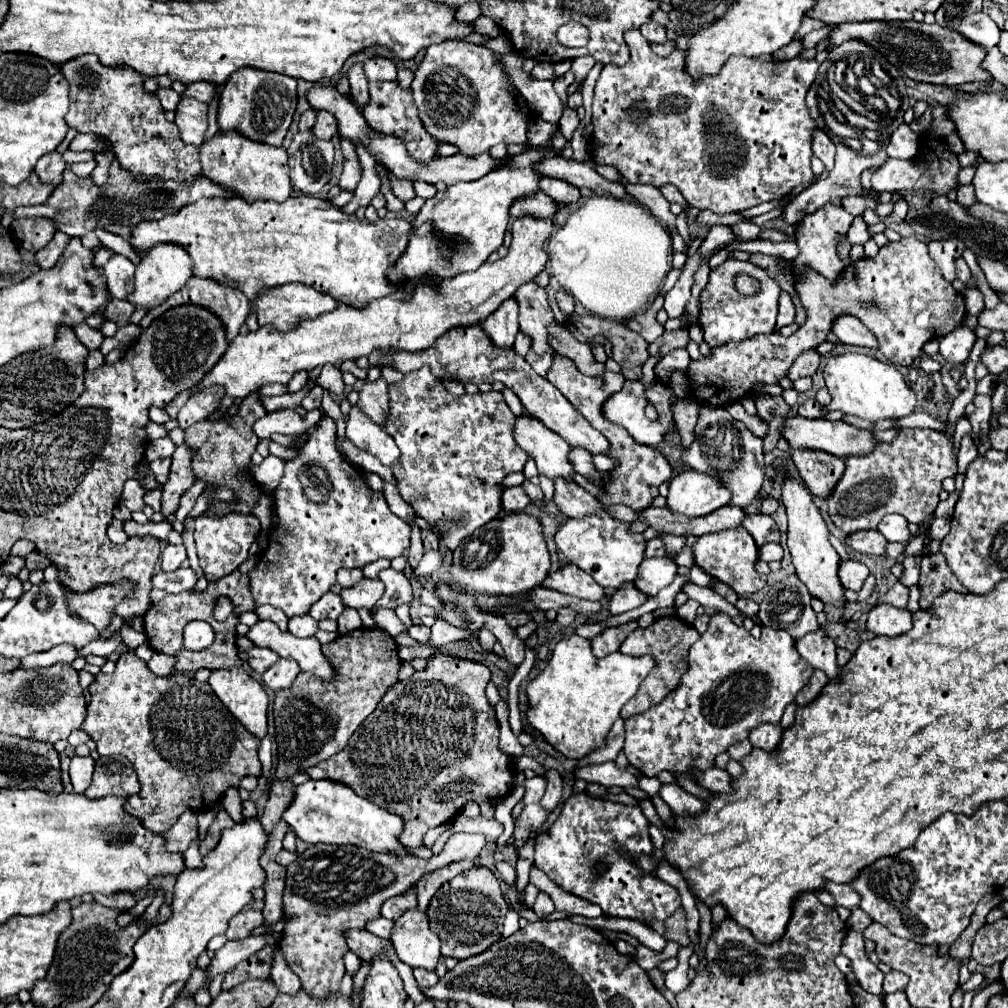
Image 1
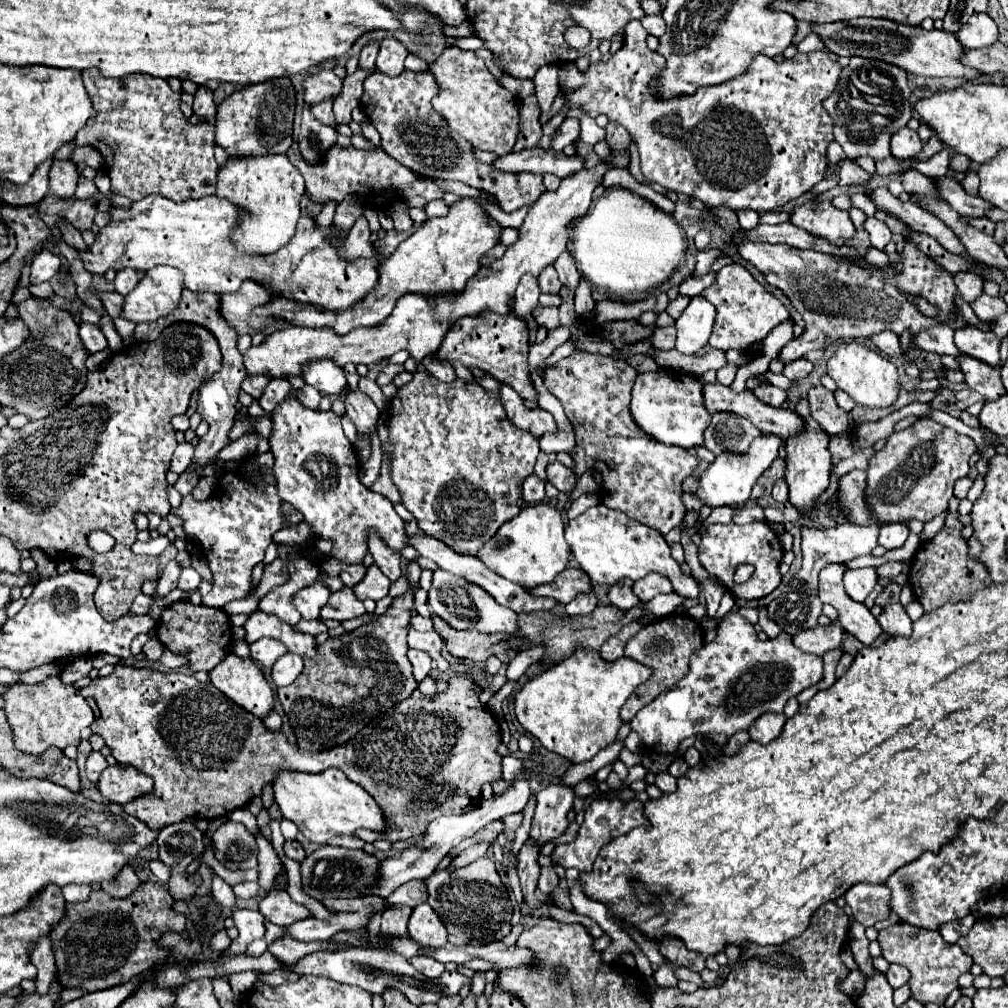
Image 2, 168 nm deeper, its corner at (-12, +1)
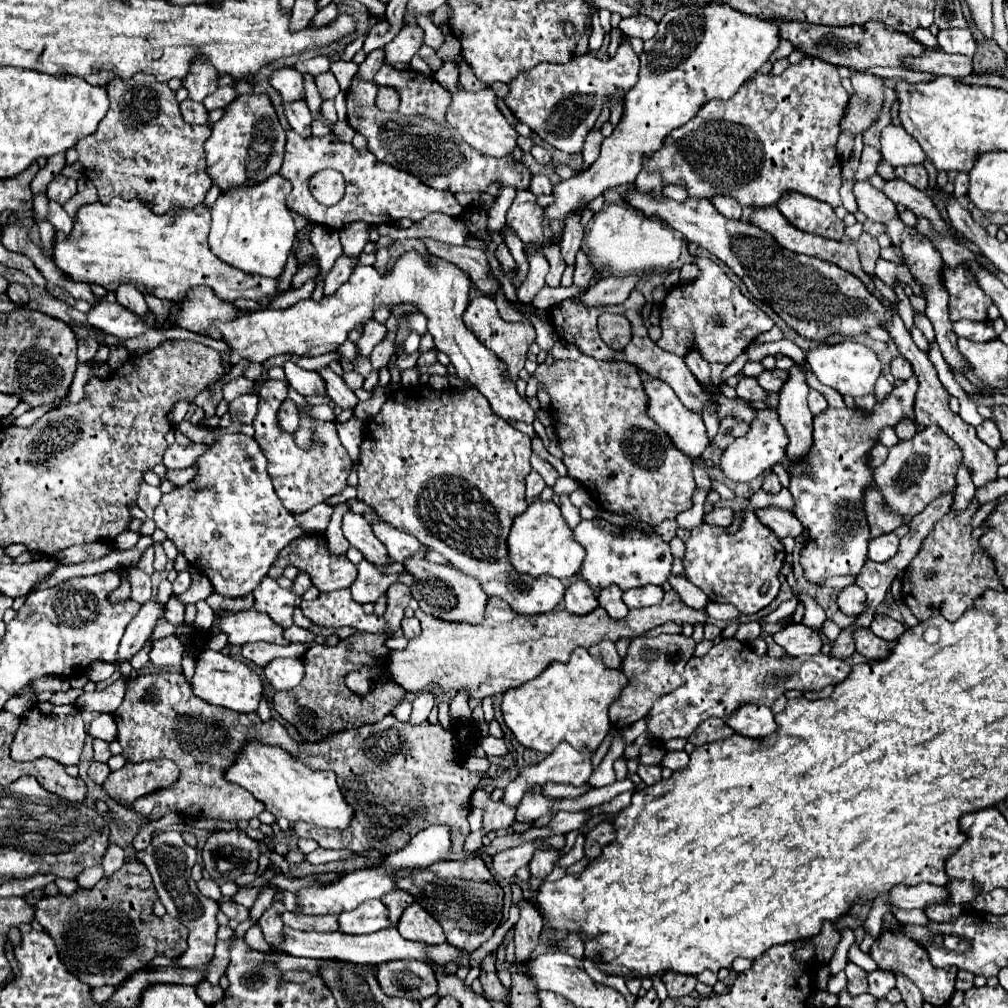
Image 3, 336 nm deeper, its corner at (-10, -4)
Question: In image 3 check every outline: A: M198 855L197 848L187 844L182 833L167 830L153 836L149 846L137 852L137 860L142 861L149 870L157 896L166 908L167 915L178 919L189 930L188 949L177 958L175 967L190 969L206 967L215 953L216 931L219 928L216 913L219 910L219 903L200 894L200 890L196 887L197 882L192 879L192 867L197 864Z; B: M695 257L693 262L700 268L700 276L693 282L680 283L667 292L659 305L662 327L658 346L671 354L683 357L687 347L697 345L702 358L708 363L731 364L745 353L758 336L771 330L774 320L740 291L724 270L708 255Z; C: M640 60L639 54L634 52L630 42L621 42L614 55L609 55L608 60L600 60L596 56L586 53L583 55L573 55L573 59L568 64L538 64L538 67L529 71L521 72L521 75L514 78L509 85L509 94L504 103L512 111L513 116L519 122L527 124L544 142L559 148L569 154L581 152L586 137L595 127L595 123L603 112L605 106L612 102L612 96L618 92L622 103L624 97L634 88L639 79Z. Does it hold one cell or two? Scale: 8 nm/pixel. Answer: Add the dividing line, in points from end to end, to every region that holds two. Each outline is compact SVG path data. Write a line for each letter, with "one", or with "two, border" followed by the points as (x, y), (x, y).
A: one
B: one
C: one

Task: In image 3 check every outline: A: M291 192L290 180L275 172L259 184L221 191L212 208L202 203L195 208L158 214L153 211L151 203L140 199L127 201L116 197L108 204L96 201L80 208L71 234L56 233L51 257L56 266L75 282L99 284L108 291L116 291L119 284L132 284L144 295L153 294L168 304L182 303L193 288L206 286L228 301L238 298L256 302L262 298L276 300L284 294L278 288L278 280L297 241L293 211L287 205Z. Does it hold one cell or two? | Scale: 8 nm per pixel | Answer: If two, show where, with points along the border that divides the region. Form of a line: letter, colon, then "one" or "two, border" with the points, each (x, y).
A: two, border (211, 208), (210, 226), (207, 235), (209, 249), (220, 259), (240, 270), (278, 277)

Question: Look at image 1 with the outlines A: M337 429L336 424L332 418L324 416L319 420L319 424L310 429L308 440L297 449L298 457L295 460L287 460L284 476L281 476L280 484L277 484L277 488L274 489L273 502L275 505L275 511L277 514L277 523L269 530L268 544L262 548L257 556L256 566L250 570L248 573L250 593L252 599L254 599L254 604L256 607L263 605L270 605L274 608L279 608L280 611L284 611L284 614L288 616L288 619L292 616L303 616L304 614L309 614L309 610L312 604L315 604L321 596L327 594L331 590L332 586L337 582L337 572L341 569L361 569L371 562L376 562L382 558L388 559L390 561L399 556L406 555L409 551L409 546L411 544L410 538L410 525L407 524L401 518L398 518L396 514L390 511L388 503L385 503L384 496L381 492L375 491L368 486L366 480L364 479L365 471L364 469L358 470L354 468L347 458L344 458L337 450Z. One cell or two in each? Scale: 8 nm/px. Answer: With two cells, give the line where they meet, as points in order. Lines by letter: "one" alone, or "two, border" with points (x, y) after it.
A: one

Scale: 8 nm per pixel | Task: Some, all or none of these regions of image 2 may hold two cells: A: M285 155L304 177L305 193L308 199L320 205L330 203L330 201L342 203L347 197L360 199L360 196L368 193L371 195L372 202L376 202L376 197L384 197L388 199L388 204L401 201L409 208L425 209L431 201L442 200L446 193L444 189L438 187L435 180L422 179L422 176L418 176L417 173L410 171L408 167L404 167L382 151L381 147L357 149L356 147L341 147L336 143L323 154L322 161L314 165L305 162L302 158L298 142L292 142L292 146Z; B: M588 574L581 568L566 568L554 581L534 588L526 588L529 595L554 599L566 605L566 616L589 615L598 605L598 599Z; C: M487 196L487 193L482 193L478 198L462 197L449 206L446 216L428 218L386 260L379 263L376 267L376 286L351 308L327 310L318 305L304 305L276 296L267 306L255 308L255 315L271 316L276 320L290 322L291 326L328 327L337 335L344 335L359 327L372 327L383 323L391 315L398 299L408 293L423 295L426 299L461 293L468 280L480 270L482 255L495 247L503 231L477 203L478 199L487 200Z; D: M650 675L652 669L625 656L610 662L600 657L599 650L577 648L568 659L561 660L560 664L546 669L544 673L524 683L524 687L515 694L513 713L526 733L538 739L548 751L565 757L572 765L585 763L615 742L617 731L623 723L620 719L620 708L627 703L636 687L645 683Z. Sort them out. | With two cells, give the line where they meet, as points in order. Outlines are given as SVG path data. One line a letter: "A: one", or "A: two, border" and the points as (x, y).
A: one
B: two, border (591, 589), (587, 592), (578, 593), (565, 604)
C: one
D: one

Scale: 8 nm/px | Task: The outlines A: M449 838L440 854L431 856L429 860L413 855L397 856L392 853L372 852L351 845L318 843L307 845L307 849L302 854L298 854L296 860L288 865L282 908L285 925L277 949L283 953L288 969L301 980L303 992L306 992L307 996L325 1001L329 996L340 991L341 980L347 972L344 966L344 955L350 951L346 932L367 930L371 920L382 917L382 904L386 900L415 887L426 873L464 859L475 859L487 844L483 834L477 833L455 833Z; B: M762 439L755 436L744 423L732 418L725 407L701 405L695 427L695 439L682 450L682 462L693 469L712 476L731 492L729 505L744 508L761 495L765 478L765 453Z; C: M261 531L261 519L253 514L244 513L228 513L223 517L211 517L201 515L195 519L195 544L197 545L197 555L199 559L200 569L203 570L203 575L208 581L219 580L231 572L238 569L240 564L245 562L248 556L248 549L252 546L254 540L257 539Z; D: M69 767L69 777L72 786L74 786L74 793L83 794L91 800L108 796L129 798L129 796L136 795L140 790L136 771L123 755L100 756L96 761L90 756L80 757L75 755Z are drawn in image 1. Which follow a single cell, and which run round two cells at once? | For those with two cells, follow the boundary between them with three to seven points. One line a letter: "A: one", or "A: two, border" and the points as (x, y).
A: one
B: one
C: one
D: two, border (95, 761), (91, 782), (83, 793)

